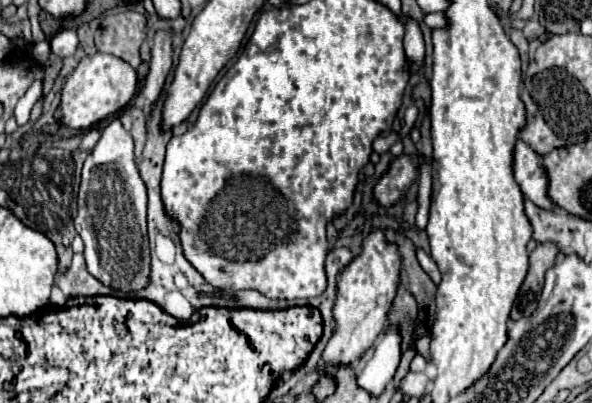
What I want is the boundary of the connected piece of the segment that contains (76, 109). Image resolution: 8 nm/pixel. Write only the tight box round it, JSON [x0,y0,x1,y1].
[54,54,136,130]

